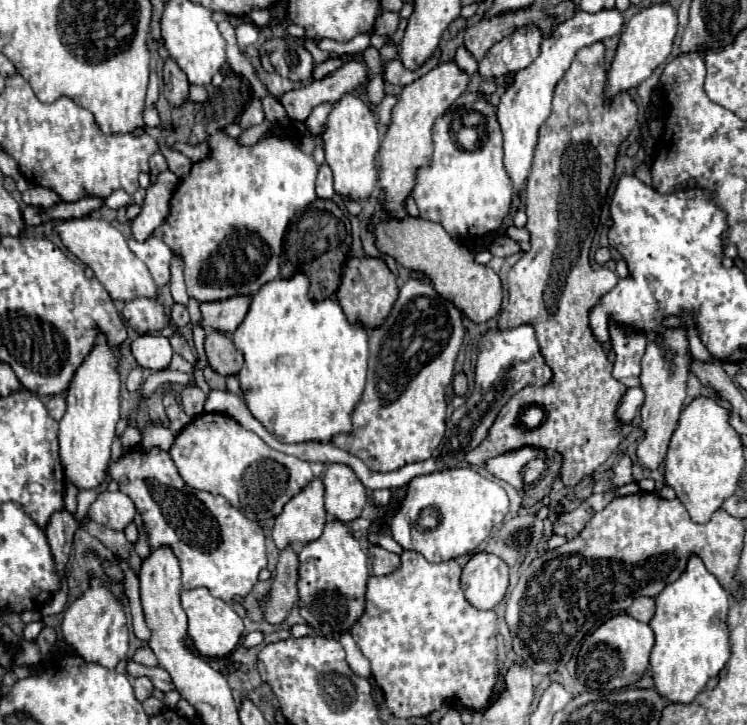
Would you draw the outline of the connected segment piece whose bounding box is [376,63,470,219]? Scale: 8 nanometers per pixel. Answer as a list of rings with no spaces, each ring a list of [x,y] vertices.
[[[442,63],[434,67],[424,77],[416,79],[414,83],[406,85],[398,97],[398,103],[392,109],[390,125],[380,141],[378,149],[378,201],[380,207],[386,211],[386,219],[404,219],[408,217],[406,211],[406,197],[410,197],[416,173],[422,167],[430,165],[432,155],[432,127],[436,117],[440,117],[456,97],[460,97],[468,85],[468,75],[458,69],[456,63]]]

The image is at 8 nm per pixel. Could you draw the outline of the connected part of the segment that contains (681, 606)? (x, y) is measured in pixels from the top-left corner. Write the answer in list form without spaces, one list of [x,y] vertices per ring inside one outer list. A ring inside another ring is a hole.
[[[696,555],[690,557],[680,579],[666,585],[656,597],[656,615],[650,621],[656,635],[650,655],[650,673],[656,691],[666,701],[688,705],[706,687],[708,679],[716,677],[730,659],[726,627],[728,605],[728,593]]]

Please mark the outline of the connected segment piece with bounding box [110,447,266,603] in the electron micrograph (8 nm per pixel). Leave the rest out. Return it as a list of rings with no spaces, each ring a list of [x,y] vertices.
[[[158,447],[150,453],[136,449],[122,455],[112,465],[110,475],[142,513],[150,529],[150,547],[172,547],[182,567],[184,589],[206,587],[210,595],[226,603],[238,595],[246,597],[252,591],[258,583],[258,573],[266,567],[264,531],[254,521],[246,519],[224,497],[188,487],[170,455]]]

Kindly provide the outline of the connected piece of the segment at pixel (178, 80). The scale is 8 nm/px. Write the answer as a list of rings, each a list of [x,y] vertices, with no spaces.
[[[170,57],[166,59],[166,65],[164,65],[164,85],[166,85],[164,95],[172,105],[182,105],[186,101],[190,83],[186,79],[186,73]]]

